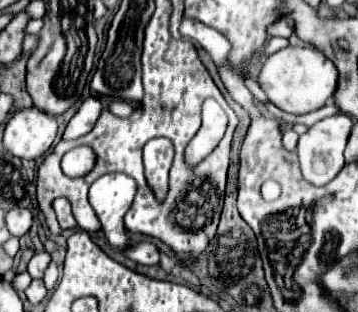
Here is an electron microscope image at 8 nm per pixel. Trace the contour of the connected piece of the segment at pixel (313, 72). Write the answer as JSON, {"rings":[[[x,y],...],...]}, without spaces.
{"rings":[[[286,47],[282,51],[272,53],[258,77],[258,85],[266,91],[270,101],[292,115],[304,115],[316,111],[332,101],[336,93],[338,71],[318,49],[314,47]]]}

